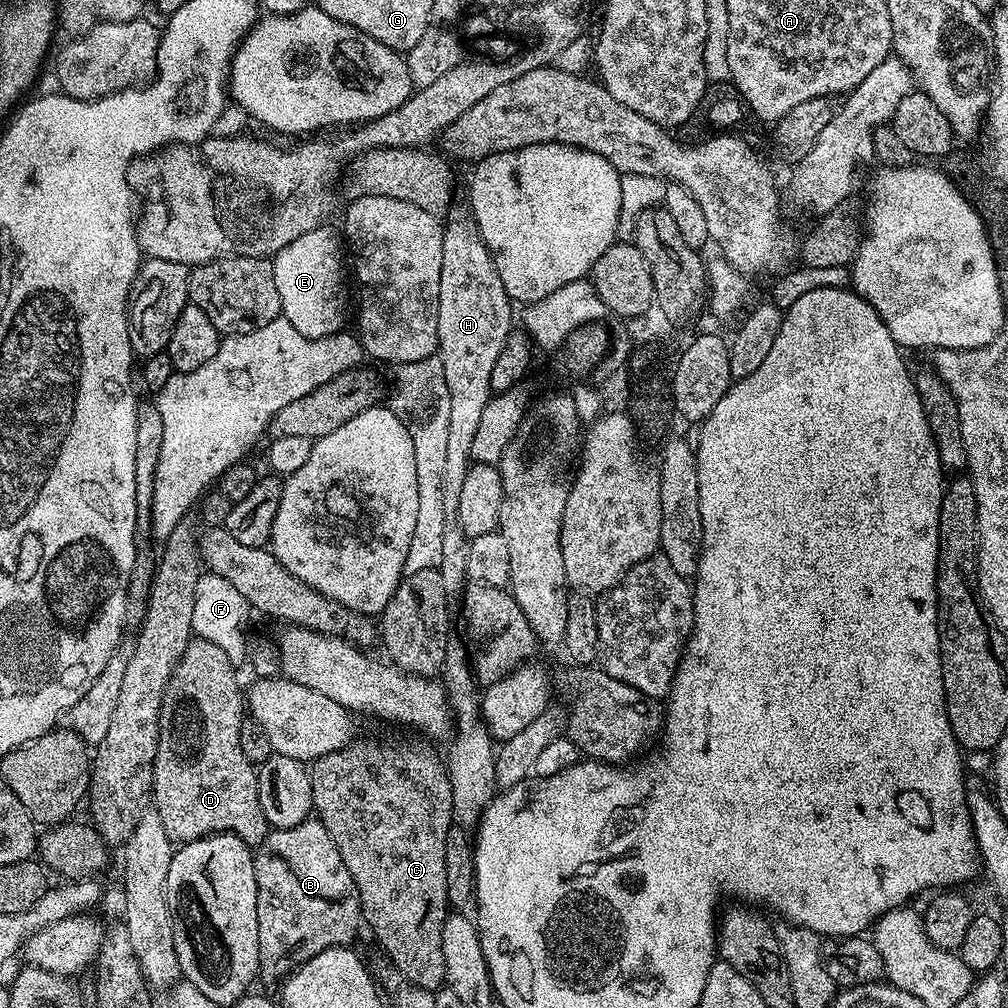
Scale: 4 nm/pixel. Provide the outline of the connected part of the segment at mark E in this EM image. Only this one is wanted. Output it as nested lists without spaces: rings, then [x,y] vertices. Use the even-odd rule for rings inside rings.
[[[325,226],[310,230],[310,234],[294,238],[290,246],[282,246],[271,261],[280,314],[298,334],[311,340],[324,340],[345,327],[344,315],[348,312],[348,292],[344,289],[346,244],[337,229],[335,232],[332,226]]]

